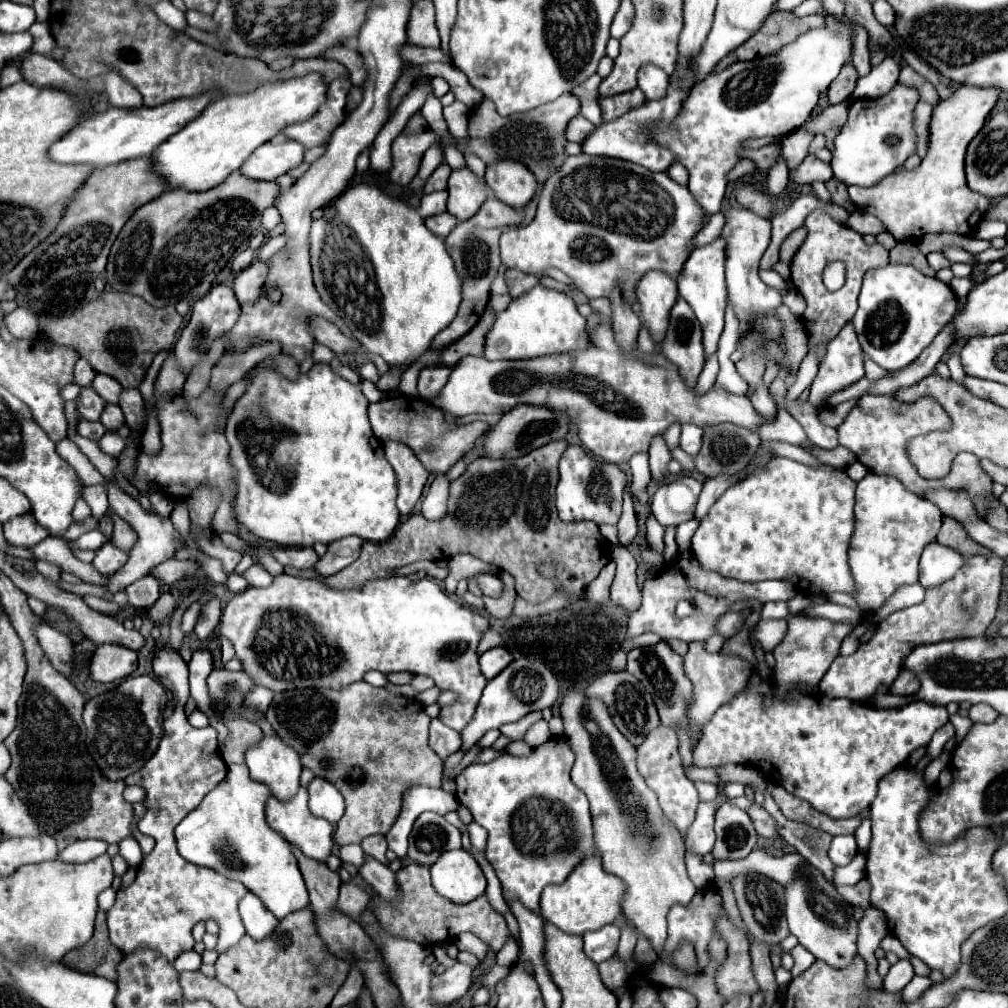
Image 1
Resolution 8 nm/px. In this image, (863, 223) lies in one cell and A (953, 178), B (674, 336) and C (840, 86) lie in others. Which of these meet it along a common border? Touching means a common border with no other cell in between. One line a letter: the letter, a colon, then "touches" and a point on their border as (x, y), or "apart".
A: touches (875, 216)
B: apart
C: apart

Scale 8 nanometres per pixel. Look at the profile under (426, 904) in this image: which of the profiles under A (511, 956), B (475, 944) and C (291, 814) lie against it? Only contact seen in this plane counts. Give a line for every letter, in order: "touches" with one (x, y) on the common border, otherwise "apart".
A: touches (503, 945)
B: touches (475, 936)
C: apart

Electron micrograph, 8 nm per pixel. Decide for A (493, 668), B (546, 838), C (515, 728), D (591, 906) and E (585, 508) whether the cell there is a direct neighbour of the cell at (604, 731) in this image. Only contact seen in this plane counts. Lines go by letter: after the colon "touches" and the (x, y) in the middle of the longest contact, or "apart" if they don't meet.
A: apart
B: touches (581, 790)
C: apart
D: touches (616, 877)
E: apart

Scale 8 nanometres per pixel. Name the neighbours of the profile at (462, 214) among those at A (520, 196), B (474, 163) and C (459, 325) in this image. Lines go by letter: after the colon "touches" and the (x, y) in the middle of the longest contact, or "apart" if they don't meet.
A: touches (488, 187)
B: touches (475, 175)
C: touches (476, 212)

